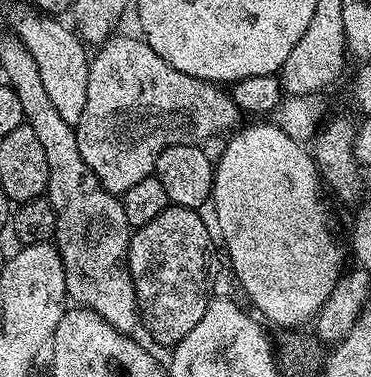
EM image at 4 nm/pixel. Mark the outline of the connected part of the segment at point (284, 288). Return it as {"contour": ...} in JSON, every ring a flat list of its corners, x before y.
{"contour":[[254,123,258,124,235,131,229,137,231,140,225,141,223,156,216,163,212,193,214,216,218,219,216,232,226,243,234,276,242,283,247,298,272,323,279,324,279,329,294,330,313,321,332,294,336,282,343,276,342,248,330,229,330,216,322,201,324,181,318,174,313,155,307,149,305,152,299,141,288,138,277,124]]}

